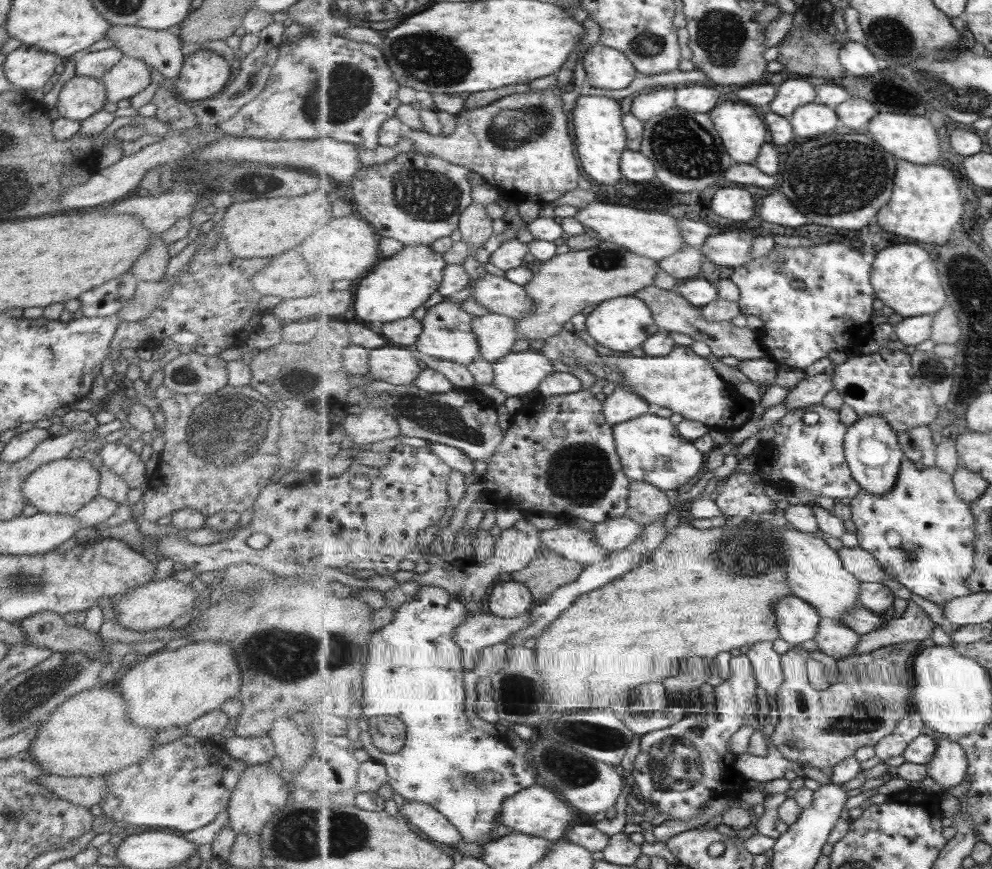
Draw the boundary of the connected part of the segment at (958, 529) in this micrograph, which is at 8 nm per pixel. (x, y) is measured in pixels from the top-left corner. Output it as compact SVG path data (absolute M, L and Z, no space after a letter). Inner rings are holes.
M903 459L898 474L898 482L887 494L875 496L862 490L851 500L852 521L856 526L856 537L860 548L870 553L895 581L905 586L911 593L945 610L947 602L971 596L967 580L974 572L975 564L975 514L967 503L955 492L953 475L937 467L921 470L915 461ZM894 531L902 538L898 548L887 544L887 532Z

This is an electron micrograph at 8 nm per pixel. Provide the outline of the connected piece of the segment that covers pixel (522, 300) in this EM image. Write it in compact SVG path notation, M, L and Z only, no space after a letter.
M485 273L484 277L474 279L470 290L470 296L490 313L519 318L530 315L535 308L526 288L506 276Z

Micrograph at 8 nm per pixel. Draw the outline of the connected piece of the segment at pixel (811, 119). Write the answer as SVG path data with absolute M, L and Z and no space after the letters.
M815 103L799 107L790 120L795 132L803 138L817 138L819 134L827 134L841 122L836 110Z

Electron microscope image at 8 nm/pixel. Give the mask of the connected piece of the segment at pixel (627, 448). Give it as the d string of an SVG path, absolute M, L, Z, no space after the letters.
M654 411L614 425L613 429L622 467L631 481L648 482L663 491L682 492L685 483L706 466L707 454L701 452L694 441L683 438L678 425L673 424L669 417L657 416Z

